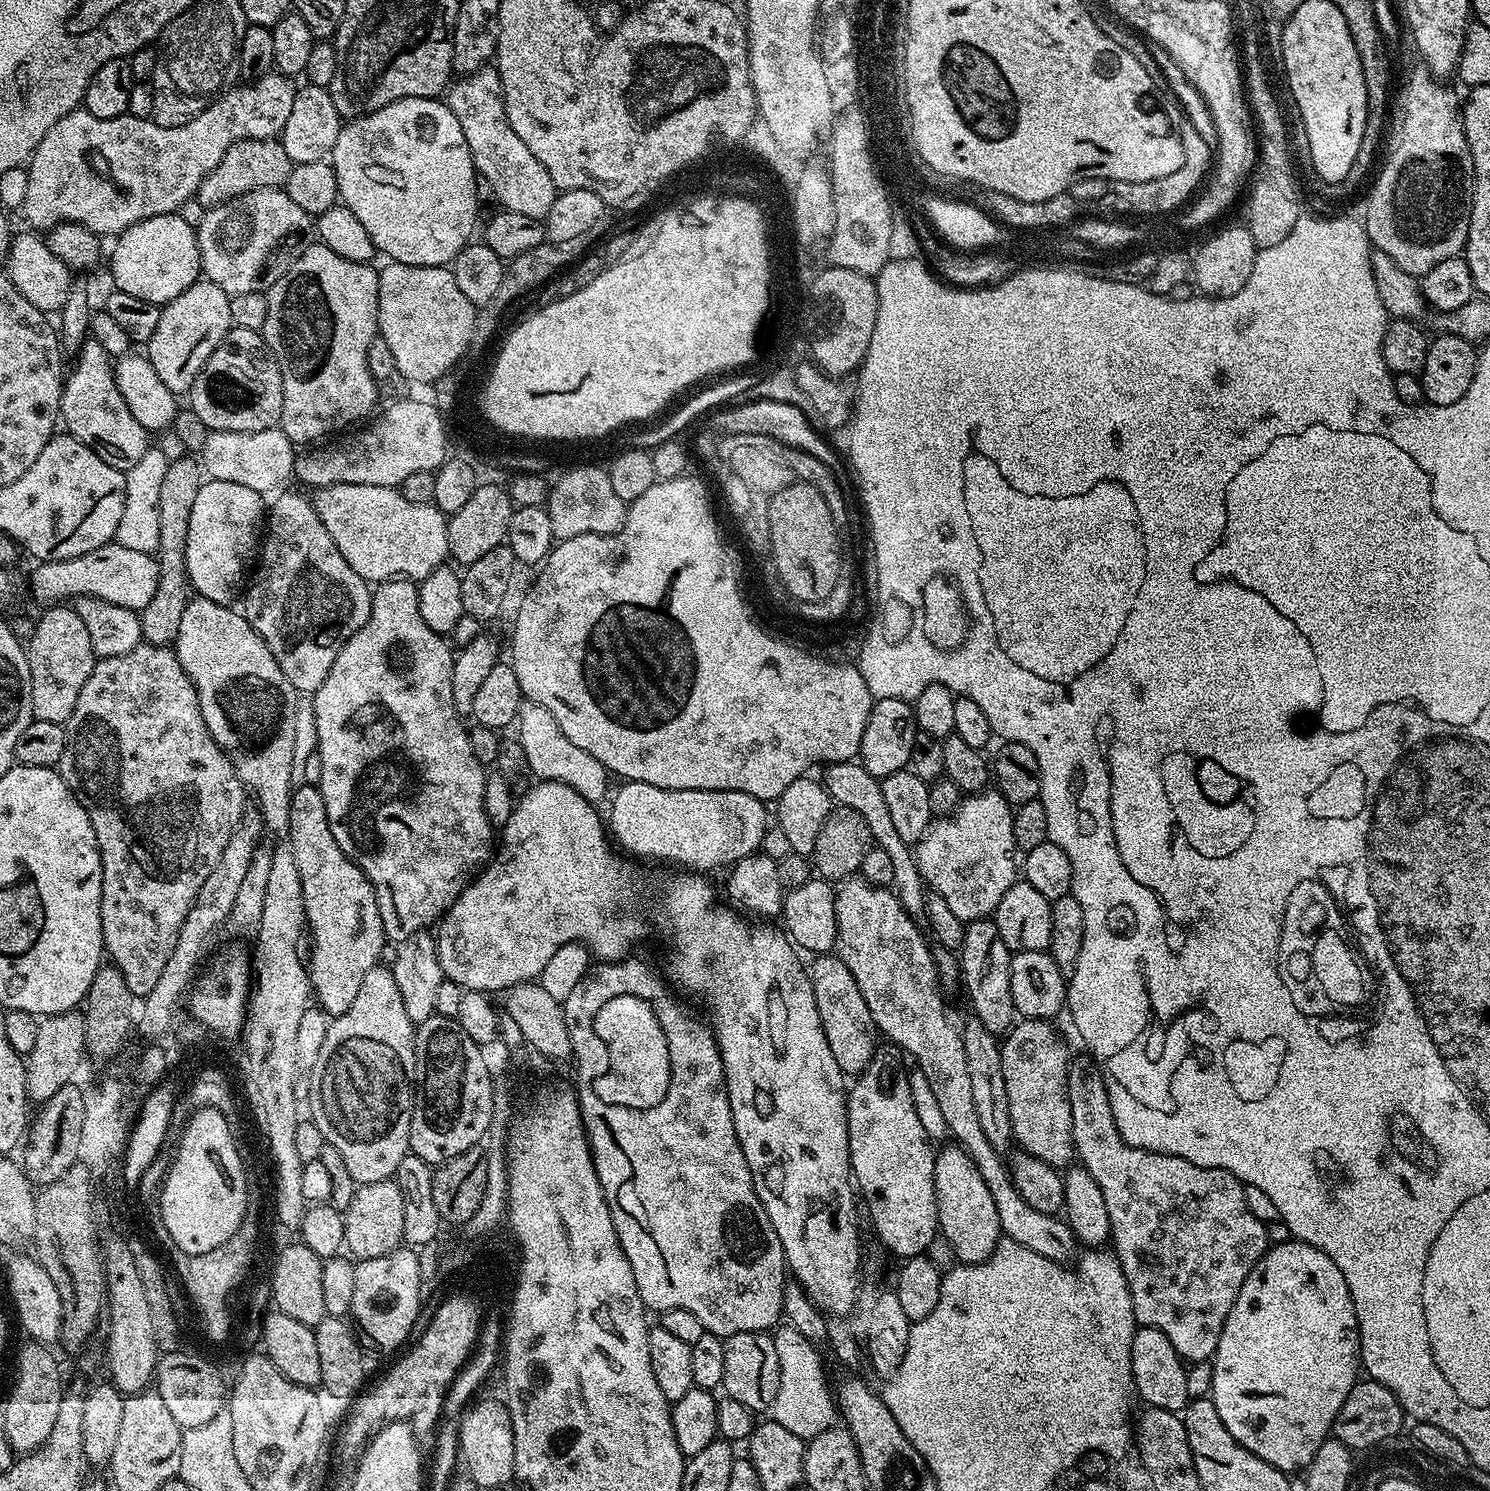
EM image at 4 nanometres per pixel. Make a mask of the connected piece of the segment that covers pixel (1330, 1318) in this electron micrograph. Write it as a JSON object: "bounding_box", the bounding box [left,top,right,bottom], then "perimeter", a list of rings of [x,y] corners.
{"bounding_box":[1210,1238,1362,1474],"perimeter":[[[1295,1238],[1287,1239],[1281,1244],[1273,1243],[1254,1266],[1254,1270],[1250,1270],[1250,1274],[1246,1274],[1246,1282],[1242,1282],[1242,1290],[1238,1290],[1238,1298],[1234,1298],[1234,1306],[1230,1306],[1226,1326],[1222,1326],[1222,1334],[1218,1338],[1216,1354],[1210,1361],[1210,1367],[1212,1367],[1210,1399],[1218,1410],[1218,1418],[1222,1418],[1226,1430],[1230,1430],[1230,1434],[1234,1434],[1234,1438],[1239,1444],[1246,1446],[1246,1450],[1250,1450],[1258,1458],[1270,1462],[1270,1466],[1274,1466],[1279,1472],[1293,1474],[1292,1472],[1298,1471],[1297,1473],[1299,1473],[1301,1470],[1307,1469],[1314,1454],[1318,1454],[1318,1446],[1322,1446],[1322,1442],[1329,1439],[1332,1423],[1336,1420],[1338,1410],[1342,1410],[1342,1402],[1346,1402],[1346,1394],[1350,1394],[1350,1390],[1358,1382],[1362,1365],[1360,1363],[1358,1318],[1354,1310],[1350,1286],[1346,1286],[1346,1278],[1342,1278],[1342,1270],[1338,1270],[1338,1266],[1334,1266],[1333,1260],[1322,1250]]]}

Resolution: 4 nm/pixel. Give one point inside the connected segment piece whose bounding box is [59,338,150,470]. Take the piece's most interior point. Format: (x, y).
(92, 407)

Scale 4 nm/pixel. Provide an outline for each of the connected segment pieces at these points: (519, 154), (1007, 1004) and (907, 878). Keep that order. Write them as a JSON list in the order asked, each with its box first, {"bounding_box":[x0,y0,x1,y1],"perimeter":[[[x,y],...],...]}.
[{"bounding_box":[446,66,558,220],"perimeter":[[[485,66],[477,72],[461,75],[447,89],[446,103],[454,118],[458,118],[462,134],[466,134],[466,146],[470,146],[477,173],[487,178],[490,186],[494,186],[494,194],[500,199],[500,208],[514,214],[527,214],[535,220],[544,220],[550,206],[554,206],[558,190],[550,174],[546,174],[546,166],[542,166],[542,162],[530,154],[526,142],[514,134],[506,118],[502,82],[495,67]]]},{"bounding_box":[958,919,1017,1036],"perimeter":[[[995,919],[967,921],[964,941],[958,950],[962,988],[964,984],[973,1015],[978,1017],[988,1032],[997,1036],[1005,1035],[1013,1027],[1017,1015],[1014,998],[1010,998],[1012,957],[1013,953],[1009,952],[1006,942],[1002,942],[1002,934],[998,934]]]},{"bounding_box":[822,760,926,917],"perimeter":[[[856,760],[827,765],[823,772],[822,783],[825,790],[828,791],[828,795],[839,807],[858,810],[858,814],[862,814],[862,818],[866,818],[866,826],[870,826],[873,845],[886,850],[886,855],[894,865],[894,878],[890,887],[896,893],[898,902],[902,902],[902,906],[912,917],[923,917],[926,885],[916,865],[913,849],[906,842],[902,842],[902,837],[898,835],[898,829],[894,827],[890,810],[886,807],[886,798],[882,795],[880,780],[870,775],[864,769],[863,764]]]}]

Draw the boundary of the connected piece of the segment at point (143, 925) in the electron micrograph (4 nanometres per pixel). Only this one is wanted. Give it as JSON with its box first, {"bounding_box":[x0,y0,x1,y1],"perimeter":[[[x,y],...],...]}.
{"bounding_box":[58,642,246,998],"perimeter":[[[141,642],[134,650],[121,656],[102,656],[97,659],[90,678],[86,678],[86,686],[82,686],[82,694],[78,694],[78,703],[74,706],[74,714],[70,714],[66,725],[66,750],[58,765],[60,777],[68,784],[68,789],[78,798],[78,802],[86,810],[90,822],[94,826],[94,834],[100,851],[102,862],[102,938],[107,959],[121,972],[127,986],[136,998],[143,998],[150,990],[154,990],[154,982],[162,975],[166,962],[170,962],[170,954],[174,954],[174,942],[178,942],[178,934],[182,930],[182,922],[186,922],[186,914],[190,914],[190,906],[202,890],[202,882],[218,866],[218,858],[222,858],[222,850],[226,850],[226,842],[230,842],[230,834],[234,834],[234,826],[242,818],[246,807],[246,789],[241,784],[230,758],[218,746],[202,718],[200,699],[186,674],[182,670],[182,662],[178,662],[175,651],[162,644]]]}

